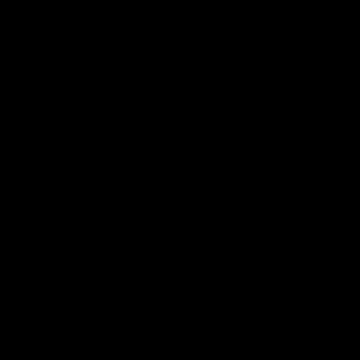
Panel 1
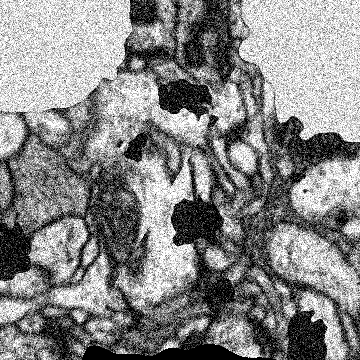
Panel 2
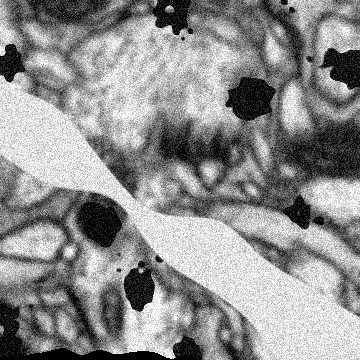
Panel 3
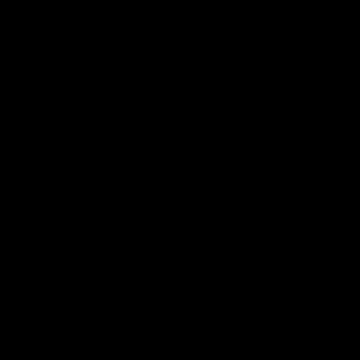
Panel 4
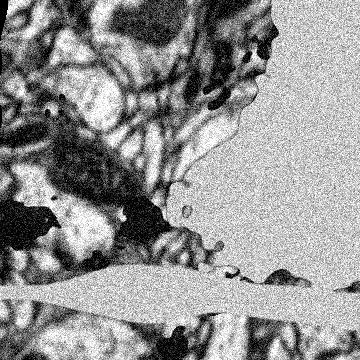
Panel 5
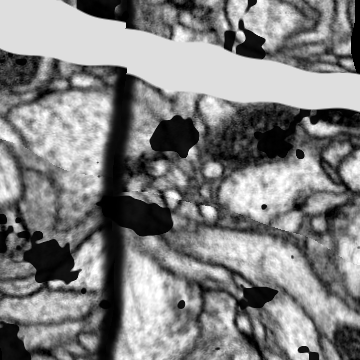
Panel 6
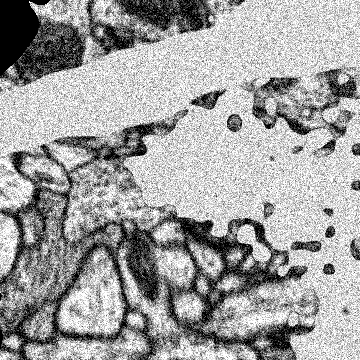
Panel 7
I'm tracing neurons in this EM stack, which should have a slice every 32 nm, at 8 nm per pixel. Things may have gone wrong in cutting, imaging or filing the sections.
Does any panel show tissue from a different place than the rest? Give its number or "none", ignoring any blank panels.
none

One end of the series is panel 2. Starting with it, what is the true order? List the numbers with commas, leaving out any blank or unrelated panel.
2, 5, 6, 3, 7

